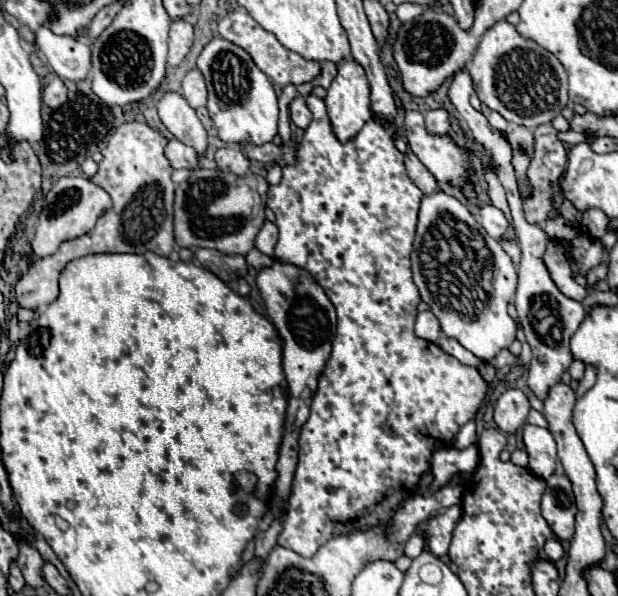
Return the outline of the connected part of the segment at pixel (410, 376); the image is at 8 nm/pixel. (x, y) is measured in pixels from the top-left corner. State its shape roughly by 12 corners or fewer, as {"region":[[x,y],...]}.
{"region":[[323,100],[269,186],[339,318],[279,546],[389,526],[487,384],[415,336],[423,192]]}

